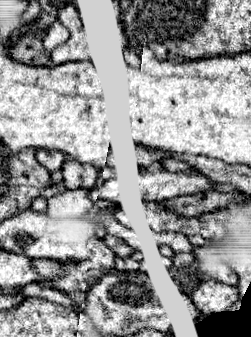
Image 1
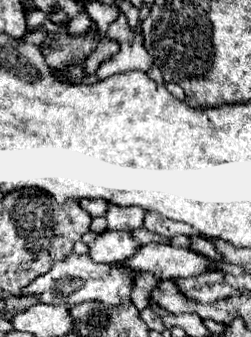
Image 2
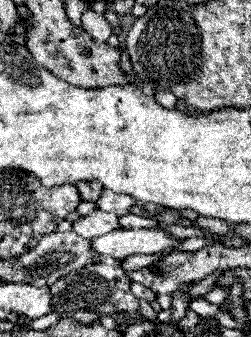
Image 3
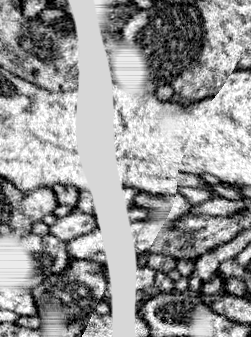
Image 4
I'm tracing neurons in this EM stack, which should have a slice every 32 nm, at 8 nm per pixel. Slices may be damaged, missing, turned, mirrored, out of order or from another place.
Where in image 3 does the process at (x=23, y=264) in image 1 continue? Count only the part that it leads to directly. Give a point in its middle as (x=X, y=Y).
(x=36, y=303)

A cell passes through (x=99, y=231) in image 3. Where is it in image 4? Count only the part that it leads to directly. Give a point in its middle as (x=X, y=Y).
(x=76, y=225)

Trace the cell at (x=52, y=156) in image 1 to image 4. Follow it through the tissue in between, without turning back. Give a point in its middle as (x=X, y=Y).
(x=68, y=195)

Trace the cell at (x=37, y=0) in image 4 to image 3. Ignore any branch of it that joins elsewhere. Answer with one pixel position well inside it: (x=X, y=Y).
(x=75, y=9)

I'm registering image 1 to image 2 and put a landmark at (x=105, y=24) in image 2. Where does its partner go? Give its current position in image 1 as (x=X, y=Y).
(x=57, y=11)

